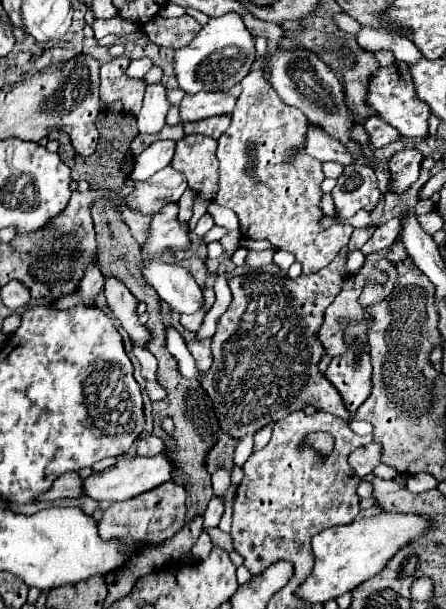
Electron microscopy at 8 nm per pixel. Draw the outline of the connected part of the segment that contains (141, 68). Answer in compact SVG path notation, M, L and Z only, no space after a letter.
M143 57L143 59L135 59L135 61L129 65L126 73L129 77L143 78L151 67L153 67L153 61L147 59L147 57Z

